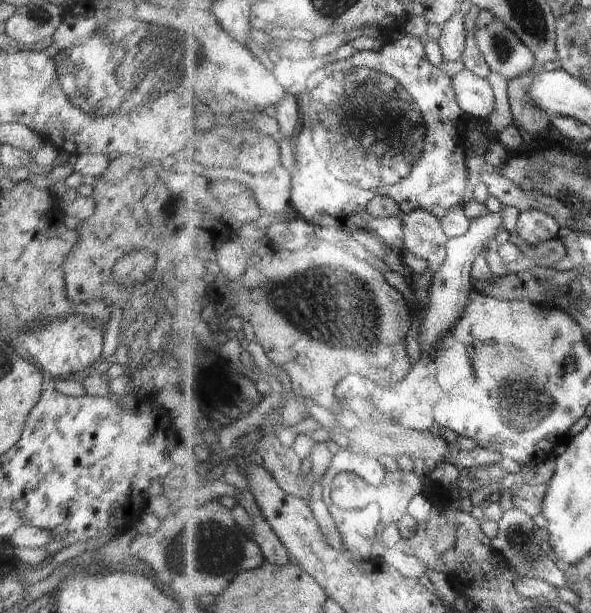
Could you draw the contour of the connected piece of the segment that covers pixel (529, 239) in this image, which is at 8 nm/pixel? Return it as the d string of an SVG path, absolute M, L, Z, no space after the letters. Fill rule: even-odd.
M532 209L520 213L518 234L529 246L540 247L550 240L560 239L559 220L543 210Z

